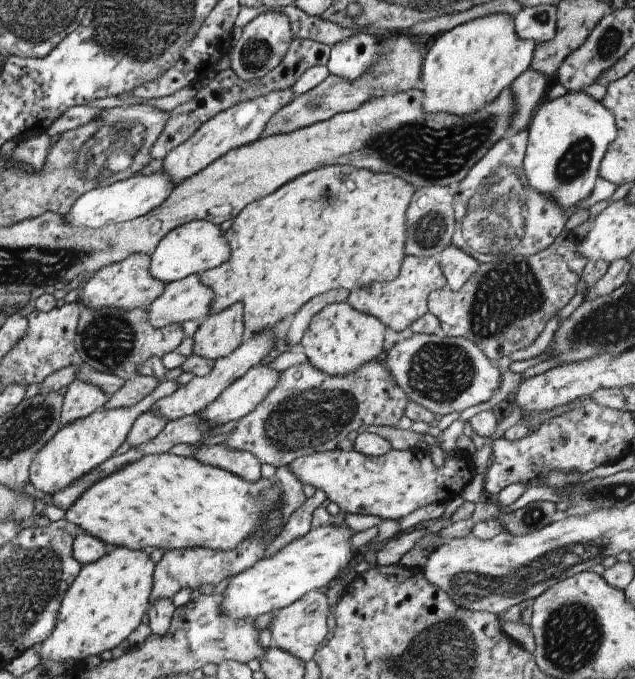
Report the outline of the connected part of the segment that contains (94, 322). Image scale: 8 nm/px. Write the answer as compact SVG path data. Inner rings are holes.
M79 305L79 323L75 334L77 360L95 371L116 375L128 381L137 375L138 367L150 357L162 358L164 354L172 352L184 340L181 323L172 323L162 328L154 328L149 321L148 308L135 308L125 311L116 307L102 307L93 309L86 305Z

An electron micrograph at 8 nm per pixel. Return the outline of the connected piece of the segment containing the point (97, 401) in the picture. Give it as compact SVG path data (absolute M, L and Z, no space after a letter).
M78 378L74 379L63 396L63 407L61 408L63 426L102 409L108 401L109 395L99 386Z

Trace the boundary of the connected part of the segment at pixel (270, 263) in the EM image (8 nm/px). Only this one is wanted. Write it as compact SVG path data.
M342 164L314 169L283 184L272 194L252 201L237 214L232 227L224 233L231 248L230 258L220 266L205 270L200 274L201 283L209 286L214 294L210 312L216 314L232 306L234 303L242 302L244 305L243 321L245 327L253 333L257 333L266 327L273 328L276 322L280 322L289 314L296 314L303 304L306 304L310 299L326 291L339 288L351 291L354 287L366 286L372 282L379 283L394 280L394 277L399 275L402 261L406 256L405 242L407 232L405 220L408 205L410 204L415 190L416 188L414 188L414 186L410 186L410 182L406 182L406 180L402 180L402 178L398 178L398 176L380 174L380 172L374 172L364 167Z

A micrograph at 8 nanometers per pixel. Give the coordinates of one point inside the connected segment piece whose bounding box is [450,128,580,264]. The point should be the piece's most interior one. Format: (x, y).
(497, 213)

